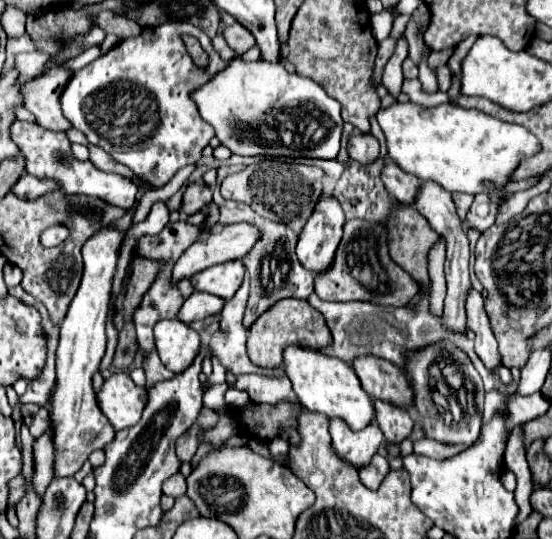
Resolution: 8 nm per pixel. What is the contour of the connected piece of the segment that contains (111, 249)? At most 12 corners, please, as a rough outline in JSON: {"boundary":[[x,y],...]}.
{"boundary":[[123,236],[83,248],[83,280],[61,324],[51,428],[57,478],[115,430],[91,376],[107,346]]}

